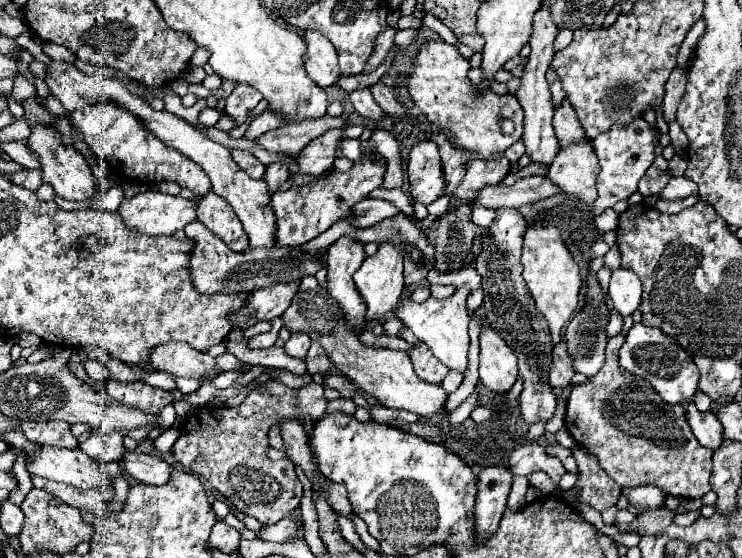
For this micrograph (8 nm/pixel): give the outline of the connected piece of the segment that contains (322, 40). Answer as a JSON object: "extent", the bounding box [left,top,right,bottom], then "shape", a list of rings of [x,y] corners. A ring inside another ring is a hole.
{"extent":[302,30,338,88],"shape":[[[304,30],[302,38],[306,42],[306,54],[304,54],[304,66],[308,76],[322,88],[332,86],[338,76],[338,56],[326,36],[322,36],[316,30]]]}

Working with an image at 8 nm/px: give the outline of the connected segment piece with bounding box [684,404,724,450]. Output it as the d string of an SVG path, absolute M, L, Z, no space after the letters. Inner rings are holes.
M694 404L684 406L684 412L686 412L686 420L688 420L688 424L690 424L696 440L702 446L714 450L720 444L722 432L724 432L720 420L712 412L706 412L706 414L700 412Z

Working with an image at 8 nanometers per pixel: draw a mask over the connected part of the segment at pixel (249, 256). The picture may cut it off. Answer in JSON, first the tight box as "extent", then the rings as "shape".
{"extent":[186,222,318,294],"shape":[[[190,222],[186,226],[186,236],[194,242],[190,256],[194,288],[212,294],[212,292],[236,292],[248,294],[258,288],[266,288],[284,280],[300,280],[302,276],[314,276],[318,272],[318,256],[304,256],[300,248],[254,248],[248,252],[232,252],[224,242],[210,232],[200,222]]]}

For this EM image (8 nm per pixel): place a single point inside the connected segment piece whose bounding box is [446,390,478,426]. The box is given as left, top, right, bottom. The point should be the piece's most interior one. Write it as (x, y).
(465, 409)

